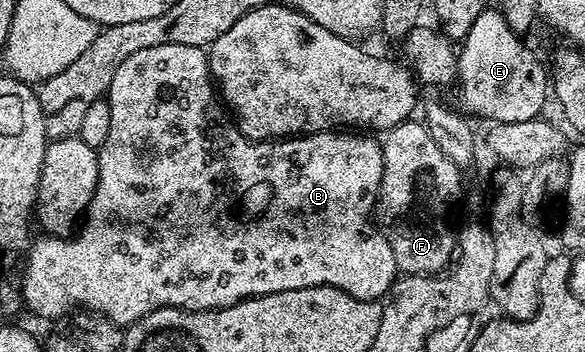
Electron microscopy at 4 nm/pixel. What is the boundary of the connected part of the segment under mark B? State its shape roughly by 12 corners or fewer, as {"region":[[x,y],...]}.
{"region":[[207,53],[122,60],[23,305],[127,328],[398,277],[364,132],[252,142]]}

